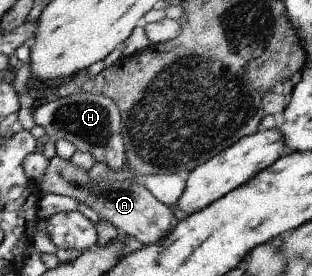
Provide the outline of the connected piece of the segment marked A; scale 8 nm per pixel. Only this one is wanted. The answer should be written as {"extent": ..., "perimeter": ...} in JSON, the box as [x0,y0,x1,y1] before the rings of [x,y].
{"extent":[36,155,178,245],"perimeter":[[[53,155],[48,162],[49,164],[41,176],[41,184],[36,186],[37,195],[53,193],[75,198],[98,214],[100,220],[111,222],[119,232],[133,236],[137,242],[143,245],[159,242],[178,223],[173,212],[165,204],[155,200],[151,196],[151,191],[136,183],[134,178],[121,181],[103,180],[103,178],[93,180],[93,178],[89,178],[89,174],[83,168],[71,164],[70,159],[63,160],[63,158]]]}

